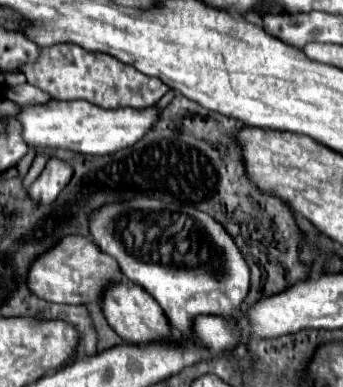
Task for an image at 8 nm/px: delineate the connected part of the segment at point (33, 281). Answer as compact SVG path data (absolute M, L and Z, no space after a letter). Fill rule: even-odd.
M66 236L62 238L62 242L56 242L54 246L50 246L50 250L44 250L42 254L38 254L38 258L34 258L26 282L30 292L48 302L88 304L100 298L102 286L108 286L118 278L124 276L112 256L104 254L86 236Z

